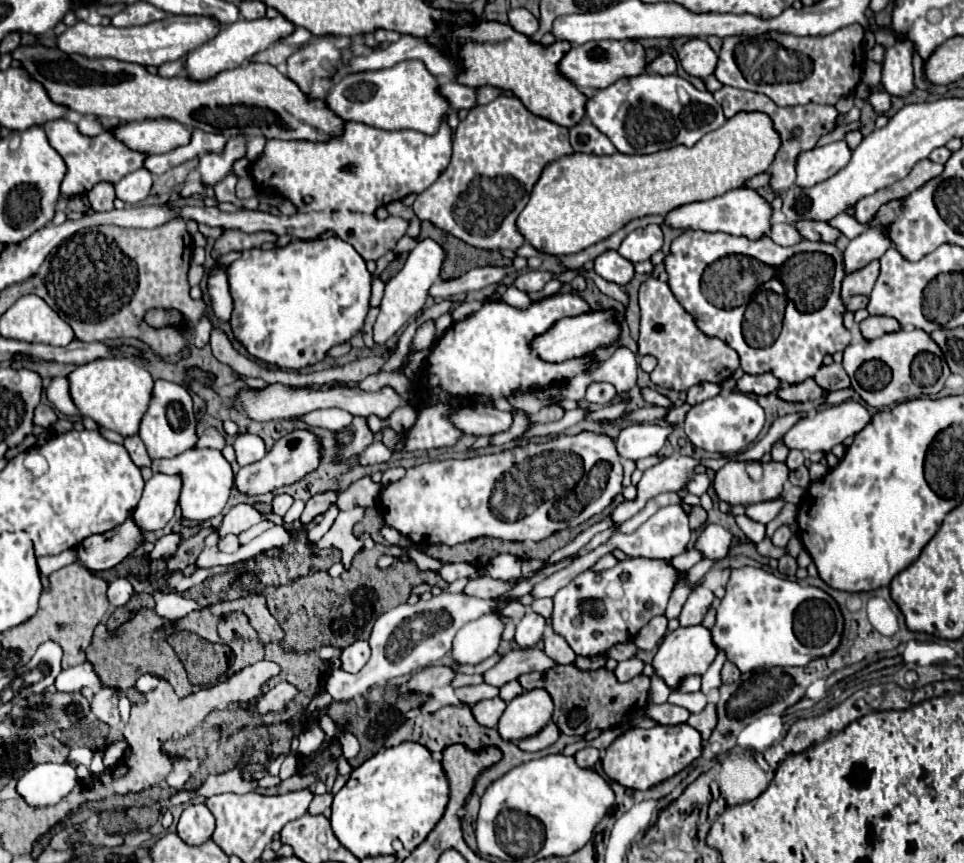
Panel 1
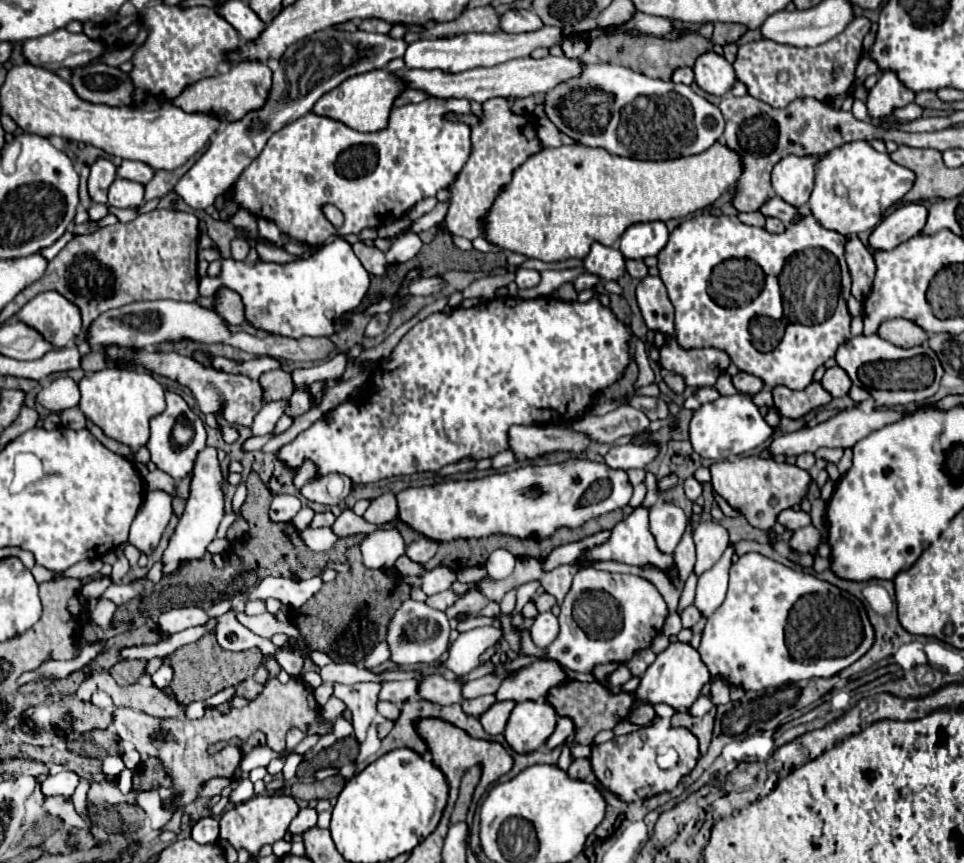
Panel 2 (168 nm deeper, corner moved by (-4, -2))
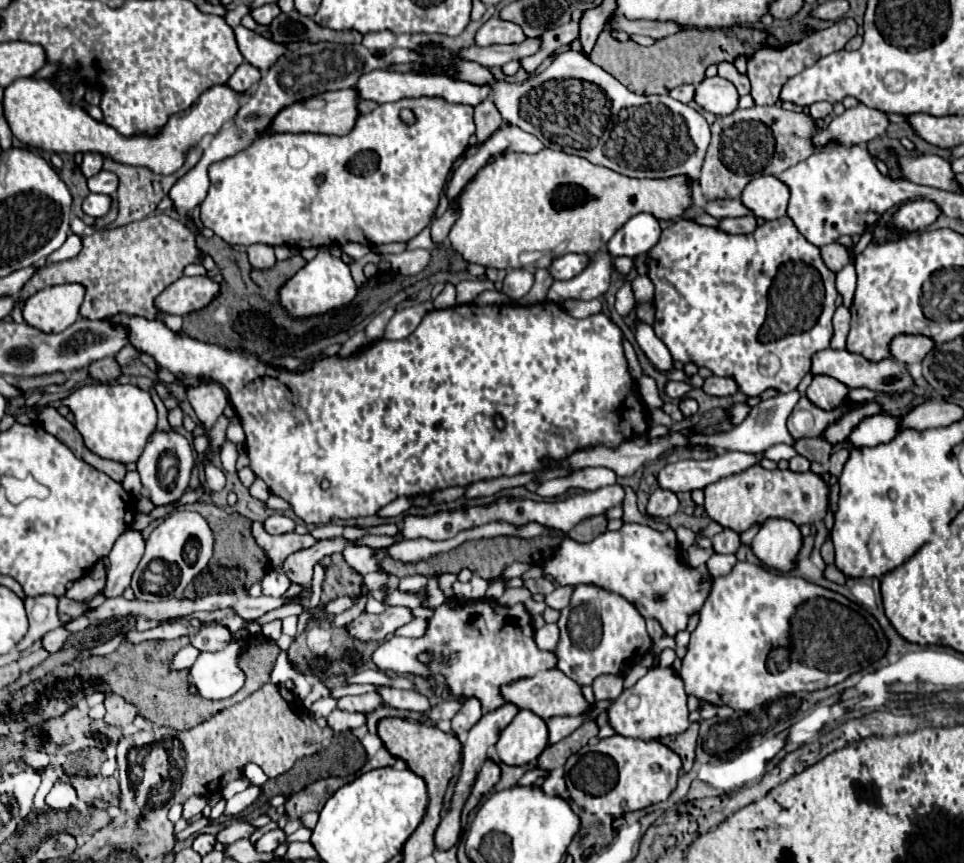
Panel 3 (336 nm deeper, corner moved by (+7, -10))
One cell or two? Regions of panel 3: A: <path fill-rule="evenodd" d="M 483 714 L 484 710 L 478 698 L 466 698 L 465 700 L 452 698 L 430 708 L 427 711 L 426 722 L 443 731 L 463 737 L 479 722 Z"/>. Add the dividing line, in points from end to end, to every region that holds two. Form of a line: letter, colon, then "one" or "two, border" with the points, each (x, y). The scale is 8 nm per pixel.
A: two, border (461, 700), (460, 707), (449, 722), (450, 731)

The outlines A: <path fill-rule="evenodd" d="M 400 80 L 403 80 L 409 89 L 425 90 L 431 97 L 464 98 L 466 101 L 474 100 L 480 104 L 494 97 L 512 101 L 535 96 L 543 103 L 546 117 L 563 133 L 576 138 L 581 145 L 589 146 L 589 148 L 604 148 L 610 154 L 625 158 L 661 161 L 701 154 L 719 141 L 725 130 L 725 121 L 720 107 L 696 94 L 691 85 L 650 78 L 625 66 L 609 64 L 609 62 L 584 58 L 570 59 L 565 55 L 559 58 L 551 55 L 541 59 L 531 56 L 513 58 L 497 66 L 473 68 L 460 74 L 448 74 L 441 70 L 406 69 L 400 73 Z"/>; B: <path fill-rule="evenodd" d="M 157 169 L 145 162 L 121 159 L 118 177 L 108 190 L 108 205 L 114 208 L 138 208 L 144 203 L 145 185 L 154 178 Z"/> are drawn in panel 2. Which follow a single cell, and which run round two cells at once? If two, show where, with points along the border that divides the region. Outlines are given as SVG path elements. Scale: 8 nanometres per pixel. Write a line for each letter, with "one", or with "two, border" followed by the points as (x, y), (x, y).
A: two, border (584, 59), (582, 61), (582, 71), (577, 77), (571, 77), (559, 82), (537, 97)
B: two, border (118, 176), (125, 177), (128, 180), (139, 181), (144, 185)

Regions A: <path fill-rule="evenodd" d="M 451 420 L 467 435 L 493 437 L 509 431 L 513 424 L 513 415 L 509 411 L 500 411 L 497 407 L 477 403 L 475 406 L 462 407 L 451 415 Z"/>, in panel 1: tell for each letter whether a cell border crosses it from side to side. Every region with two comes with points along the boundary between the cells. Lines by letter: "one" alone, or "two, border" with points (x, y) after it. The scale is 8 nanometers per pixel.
A: one

